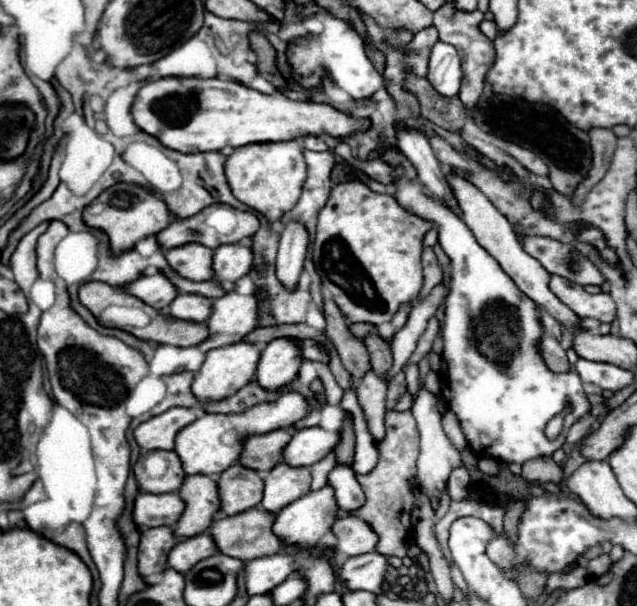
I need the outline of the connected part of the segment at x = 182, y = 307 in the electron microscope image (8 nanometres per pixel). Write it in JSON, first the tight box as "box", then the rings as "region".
{"box":[166,294,212,322],"region":[[[178,294],[166,310],[166,316],[172,320],[186,322],[206,322],[210,314],[212,302],[208,298],[200,298],[198,294]]]}

